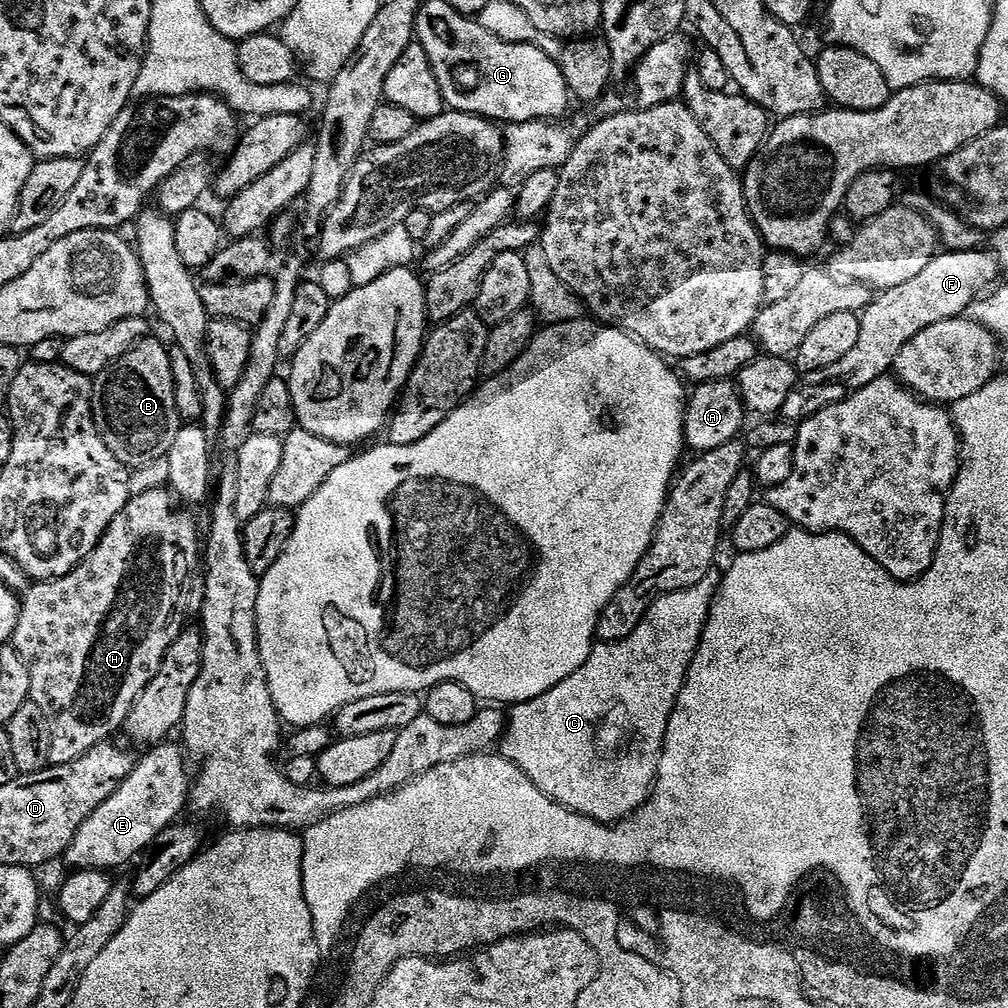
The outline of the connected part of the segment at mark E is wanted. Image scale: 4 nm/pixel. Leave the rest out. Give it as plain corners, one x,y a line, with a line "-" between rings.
172,743
157,744
151,750
145,751
148,753
144,757
139,757
132,773
120,783
118,790
114,790
114,794
110,794
110,798
106,798
106,802
102,802
102,806
98,806
98,810
94,810
94,814
90,814
90,818
82,822
70,846
64,851
63,863
73,864
72,868
76,870
120,868
123,864
130,863
136,855
135,860
145,850
151,849
158,836
181,819
180,811
184,804
186,808
190,800
190,772
188,776
188,768
184,765
186,756
181,745

